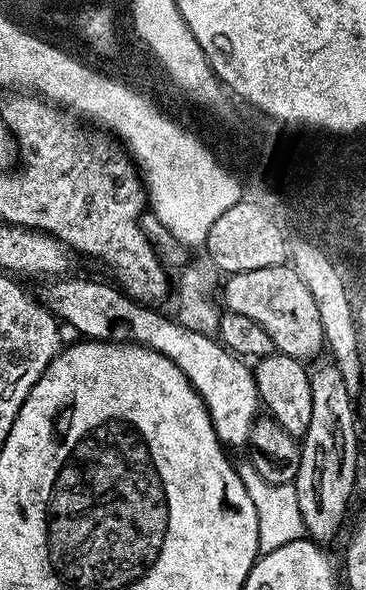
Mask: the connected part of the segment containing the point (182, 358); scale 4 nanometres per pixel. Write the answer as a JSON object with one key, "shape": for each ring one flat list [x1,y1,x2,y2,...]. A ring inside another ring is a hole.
{"shape":[[67,275,51,284,54,286,50,289,50,298,45,298,44,304,55,317,72,324,83,338,92,341,132,341,135,345,147,345,152,351,172,359,172,363,184,371,192,387,204,399,223,446,233,450,249,442,250,428,260,413,260,398,254,370,243,358,231,353,211,334,184,327,173,316,166,314,165,317,157,313,154,310,157,308,134,300,113,284,85,281,74,276]]}

